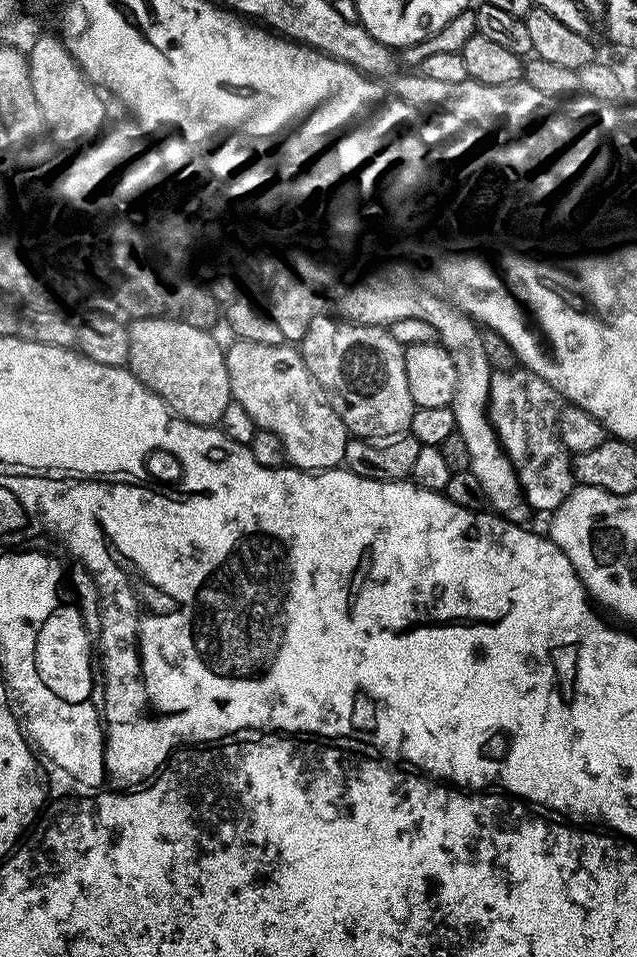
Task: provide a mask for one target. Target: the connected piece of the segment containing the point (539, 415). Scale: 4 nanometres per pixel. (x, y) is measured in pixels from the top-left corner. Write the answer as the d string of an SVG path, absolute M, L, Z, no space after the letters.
M518 366L513 372L492 373L488 421L520 479L520 489L524 491L524 499L533 513L555 512L562 502L566 502L574 487L572 456L562 446L556 429L561 407L558 390L554 390L546 378L538 378L538 374L526 367Z

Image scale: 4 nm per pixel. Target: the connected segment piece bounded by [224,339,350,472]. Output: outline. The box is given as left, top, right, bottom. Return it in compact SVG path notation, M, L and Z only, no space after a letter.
M233 339L231 343L232 345L227 345L224 361L230 378L232 398L245 408L250 418L254 418L257 428L265 428L282 438L282 446L286 446L288 464L306 472L322 472L329 468L341 467L350 439L348 427L344 425L342 418L338 418L334 406L330 406L322 386L318 386L310 370L306 370L306 362L301 358L299 351L287 343L262 346L262 342L237 339Z

